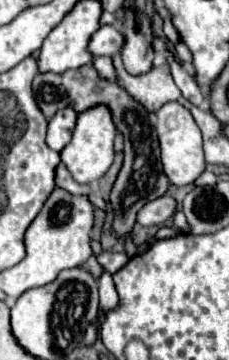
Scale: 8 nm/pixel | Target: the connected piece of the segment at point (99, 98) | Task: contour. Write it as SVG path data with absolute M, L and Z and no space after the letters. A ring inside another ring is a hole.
M85 65L81 69L65 71L65 73L37 73L33 79L33 93L35 93L35 101L41 107L45 119L51 119L59 109L63 109L67 105L73 105L73 109L77 113L81 113L97 103L109 105L109 109L113 113L113 121L125 137L125 149L123 149L125 161L123 161L121 173L117 175L117 181L113 185L109 201L115 209L113 229L117 235L127 237L135 225L137 211L147 201L163 197L171 185L167 175L161 171L161 157L159 157L161 151L159 151L157 131L151 125L145 107L141 103L137 103L121 85L101 79L97 75L97 71L93 69L93 65Z

